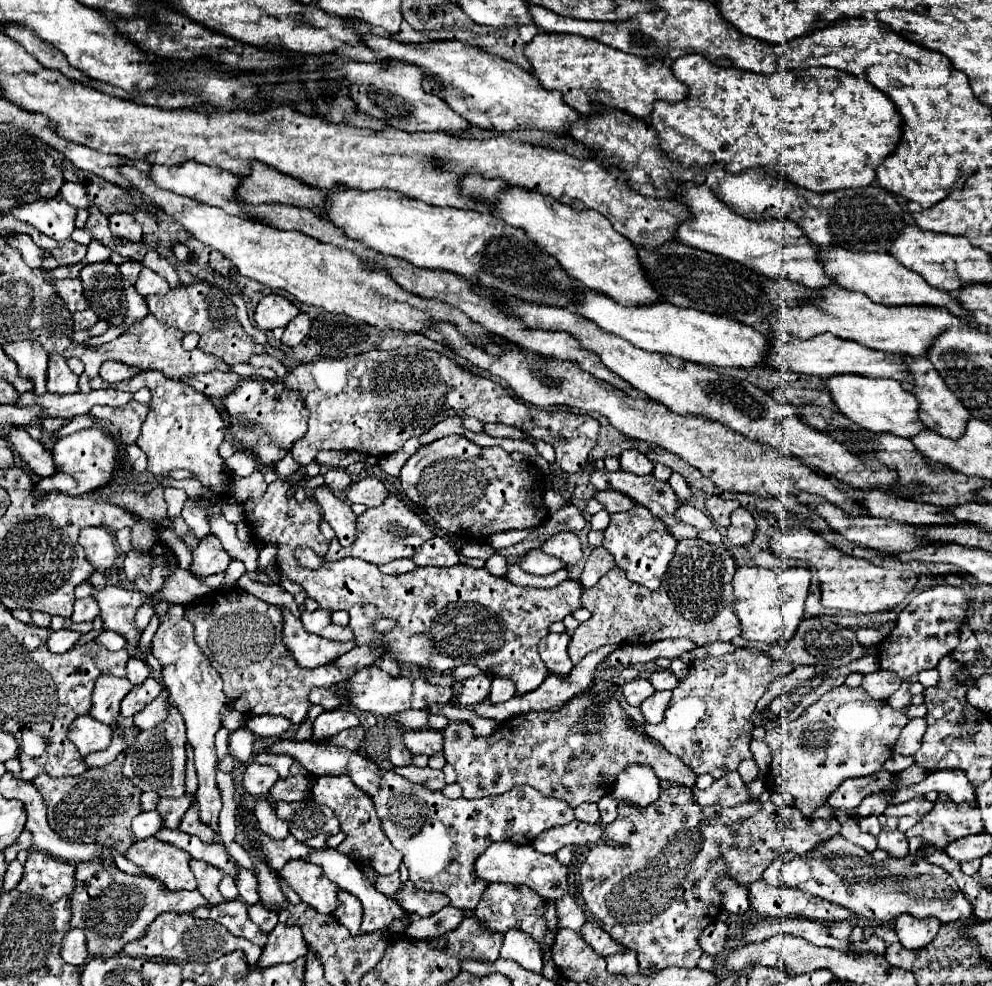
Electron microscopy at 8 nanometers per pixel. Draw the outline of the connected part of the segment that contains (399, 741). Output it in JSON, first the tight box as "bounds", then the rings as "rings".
{"bounds":[387,727,411,766],"rings":[[[399,727],[390,728],[387,733],[388,738],[388,759],[393,766],[411,766],[411,752],[403,745],[403,729]]]}

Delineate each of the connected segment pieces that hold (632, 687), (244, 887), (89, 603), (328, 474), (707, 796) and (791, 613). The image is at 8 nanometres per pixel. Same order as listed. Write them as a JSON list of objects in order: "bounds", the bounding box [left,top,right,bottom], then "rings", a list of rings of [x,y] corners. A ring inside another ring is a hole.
[{"bounds":[623,678,655,706],"rings":[[[635,678],[635,680],[627,682],[627,684],[623,684],[623,696],[625,696],[627,704],[631,704],[631,706],[639,706],[653,692],[655,692],[655,688],[645,678]]]},{"bounds":[235,866,259,904],"rings":[[[239,866],[239,868],[237,868],[237,876],[235,876],[235,884],[237,884],[237,888],[239,888],[241,898],[243,898],[247,904],[259,902],[259,894],[257,894],[257,878],[253,876],[251,870]]]},{"bounds":[71,596,99,622],"rings":[[[87,596],[87,598],[81,598],[81,600],[75,602],[75,612],[73,612],[71,620],[75,620],[75,622],[91,622],[97,614],[99,614],[99,608],[97,608],[95,598]]]},{"bounds":[325,468,351,490],"rings":[[[327,468],[325,470],[325,484],[331,488],[331,490],[345,490],[349,484],[351,484],[351,476],[341,470],[341,468]]]},{"bounds":[693,772,757,806],"rings":[[[729,772],[725,776],[721,776],[719,780],[715,780],[709,788],[699,790],[693,788],[693,800],[699,806],[737,806],[743,802],[755,802],[757,798],[749,798],[745,782],[741,780],[741,776],[737,772]]]},{"bounds":[733,566,811,644],"rings":[[[785,566],[777,570],[767,568],[737,568],[733,578],[735,614],[741,620],[741,636],[749,642],[775,644],[779,640],[789,642],[801,624],[803,602],[809,594],[811,574],[807,568]]]}]

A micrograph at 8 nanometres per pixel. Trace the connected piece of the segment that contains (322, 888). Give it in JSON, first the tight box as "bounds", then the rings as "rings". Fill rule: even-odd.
{"bounds":[279,860,337,914],"rings":[[[291,860],[279,870],[281,878],[299,894],[301,902],[321,914],[331,914],[337,906],[337,886],[323,876],[323,870],[305,860]]]}

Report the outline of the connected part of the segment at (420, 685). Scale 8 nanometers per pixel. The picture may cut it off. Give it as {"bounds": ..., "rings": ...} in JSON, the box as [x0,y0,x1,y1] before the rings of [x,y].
{"bounds":[411,676,451,708],"rings":[[[423,676],[413,680],[413,698],[411,698],[411,708],[427,708],[427,704],[433,702],[449,702],[451,698],[451,688],[447,686],[435,686],[429,684]]]}

